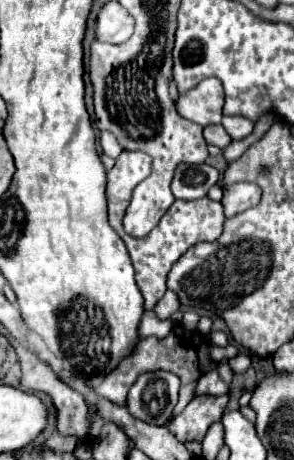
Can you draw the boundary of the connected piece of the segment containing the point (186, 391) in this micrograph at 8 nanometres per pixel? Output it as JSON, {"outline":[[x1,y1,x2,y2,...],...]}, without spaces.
{"outline":[[196,381,194,383,188,383,188,385,182,385,180,387,180,399,178,399,178,403,176,403,176,407,174,407,174,413,172,413,172,419,180,413,180,411,184,411,184,407,192,401,192,397,194,397,194,389,196,389]]}

